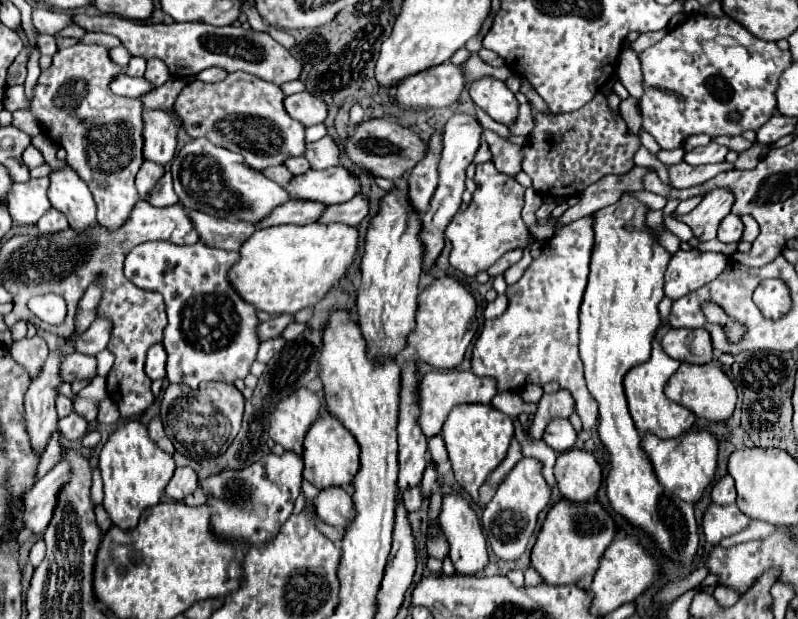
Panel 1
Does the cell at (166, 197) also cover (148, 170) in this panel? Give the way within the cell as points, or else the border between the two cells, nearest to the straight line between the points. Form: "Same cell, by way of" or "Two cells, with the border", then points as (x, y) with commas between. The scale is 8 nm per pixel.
Two cells, with the border (147, 201), (147, 198), (150, 198), (150, 193), (152, 193), (154, 185), (157, 185), (157, 182), (161, 180), (161, 178), (165, 175), (166, 172)

